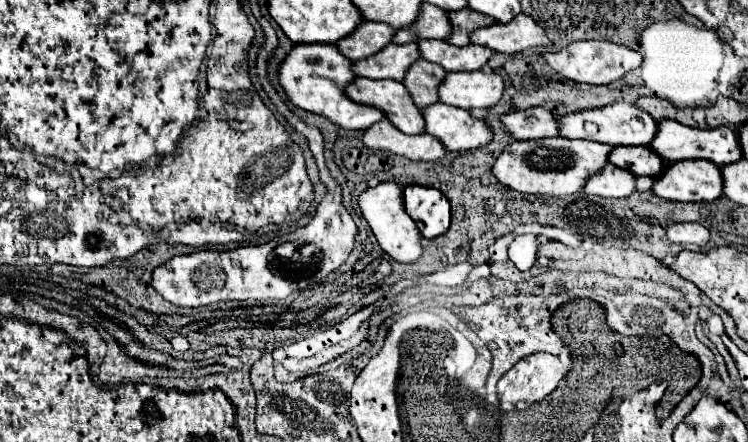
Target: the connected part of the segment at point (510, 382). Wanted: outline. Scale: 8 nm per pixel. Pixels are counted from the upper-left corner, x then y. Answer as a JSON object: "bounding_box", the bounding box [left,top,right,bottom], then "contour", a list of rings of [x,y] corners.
{"bounding_box":[497,352,567,404],"contour":[[[537,352],[525,356],[507,374],[501,376],[497,384],[499,398],[511,404],[539,402],[539,390],[541,394],[549,394],[557,386],[557,382],[567,374],[565,368],[563,370],[551,368],[563,368],[559,358],[553,354]]]}

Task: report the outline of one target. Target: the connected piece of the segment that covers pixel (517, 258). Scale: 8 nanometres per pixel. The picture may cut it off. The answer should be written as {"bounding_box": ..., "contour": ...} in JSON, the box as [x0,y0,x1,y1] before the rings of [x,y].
{"bounding_box":[509,236,539,272],"contour":[[[517,236],[513,246],[509,246],[509,260],[523,272],[531,270],[537,260],[537,250],[539,242],[535,236]]]}

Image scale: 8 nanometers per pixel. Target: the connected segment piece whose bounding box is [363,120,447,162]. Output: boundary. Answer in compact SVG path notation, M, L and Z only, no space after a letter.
M381 120L371 128L367 128L363 142L373 150L385 150L401 154L409 160L425 160L425 162L437 162L447 152L445 146L441 146L441 142L437 142L437 138L433 138L431 134L425 132L417 136L403 134L389 120Z

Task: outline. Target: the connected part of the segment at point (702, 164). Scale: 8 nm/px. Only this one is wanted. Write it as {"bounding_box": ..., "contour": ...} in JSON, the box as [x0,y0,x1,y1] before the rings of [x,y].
{"bounding_box":[653,160,723,202],"contour":[[[685,160],[669,164],[665,172],[659,178],[655,178],[653,194],[673,202],[715,202],[717,198],[723,196],[721,170],[717,164],[705,160]]]}

